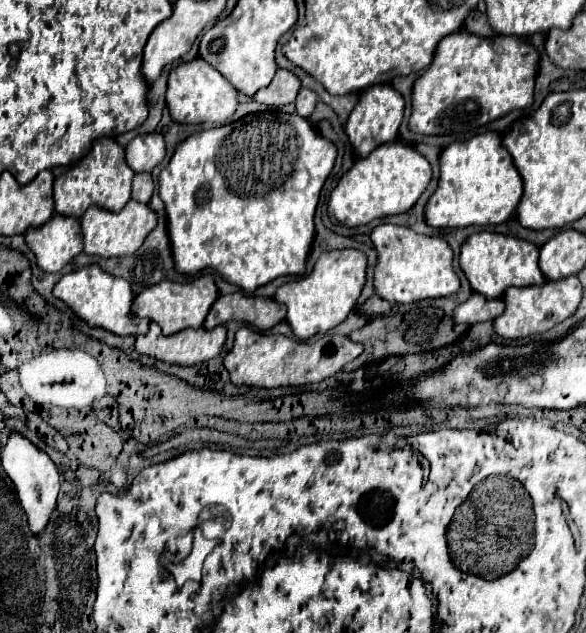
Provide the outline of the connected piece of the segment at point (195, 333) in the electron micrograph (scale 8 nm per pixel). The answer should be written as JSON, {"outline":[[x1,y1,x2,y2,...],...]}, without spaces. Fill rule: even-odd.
{"outline":[[151,323,149,327,149,333,147,335,139,335,137,337,137,343,135,343,135,349,139,353,145,353,145,355,151,355,155,359,161,359,161,361,167,361,167,363,179,363,179,365,199,365,203,361,209,361,213,357,217,357,223,349,223,343,227,339,227,327,225,325,219,325,215,329,185,329,185,331,179,331,175,335,169,335,165,337,161,333,161,327,157,323]]}

